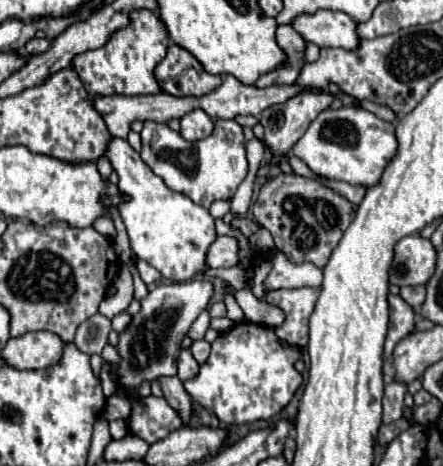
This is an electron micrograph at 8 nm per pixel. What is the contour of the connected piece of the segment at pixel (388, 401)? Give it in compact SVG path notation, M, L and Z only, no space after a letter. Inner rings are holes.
M387 383L383 395L383 423L393 423L403 415L403 395L407 393L407 385L403 383Z

